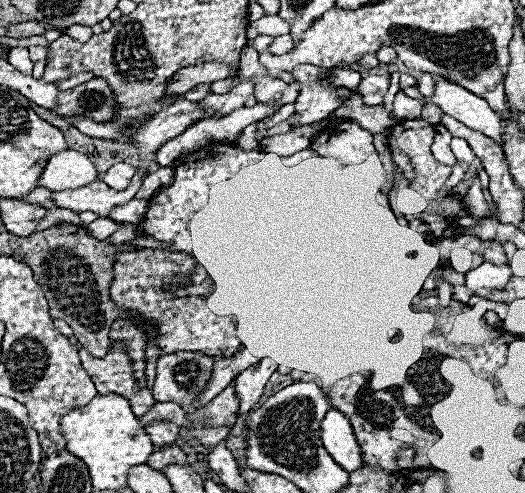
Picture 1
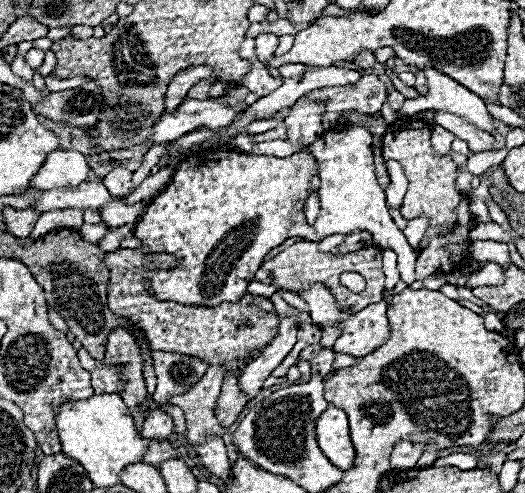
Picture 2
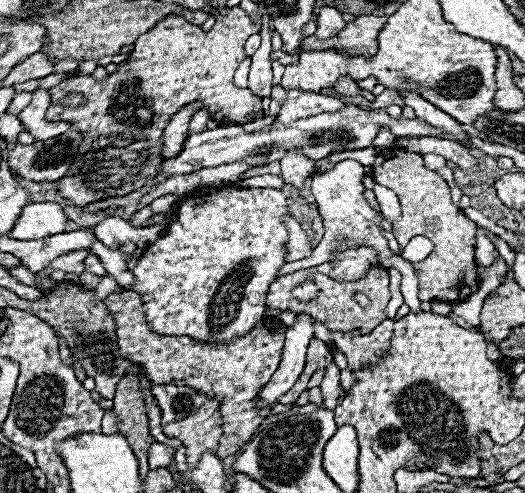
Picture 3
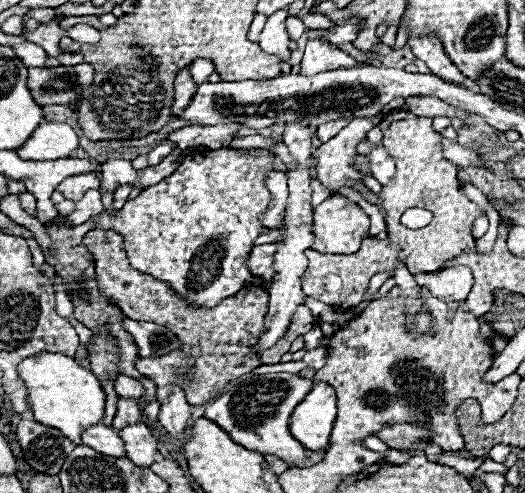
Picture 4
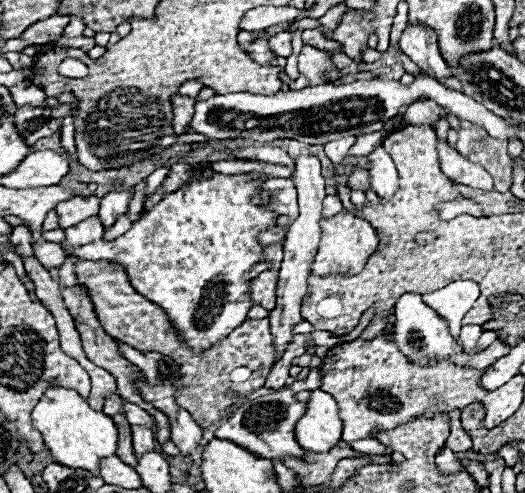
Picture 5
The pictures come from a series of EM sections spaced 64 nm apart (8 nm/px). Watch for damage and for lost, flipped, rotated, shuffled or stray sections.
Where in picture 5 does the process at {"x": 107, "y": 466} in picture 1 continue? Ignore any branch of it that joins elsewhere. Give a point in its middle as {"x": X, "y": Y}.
{"x": 77, "y": 436}

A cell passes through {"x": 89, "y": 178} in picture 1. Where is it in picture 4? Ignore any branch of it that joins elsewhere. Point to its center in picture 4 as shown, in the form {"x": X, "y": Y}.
{"x": 52, "y": 142}

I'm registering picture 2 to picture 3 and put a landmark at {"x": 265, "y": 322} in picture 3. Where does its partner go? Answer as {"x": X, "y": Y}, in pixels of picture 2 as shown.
{"x": 251, "y": 301}

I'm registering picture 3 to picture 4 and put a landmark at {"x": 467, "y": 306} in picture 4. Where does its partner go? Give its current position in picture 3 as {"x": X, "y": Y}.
{"x": 476, "y": 342}

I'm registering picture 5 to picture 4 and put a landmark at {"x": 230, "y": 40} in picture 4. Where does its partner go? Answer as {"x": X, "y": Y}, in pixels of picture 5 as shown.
{"x": 219, "y": 54}

